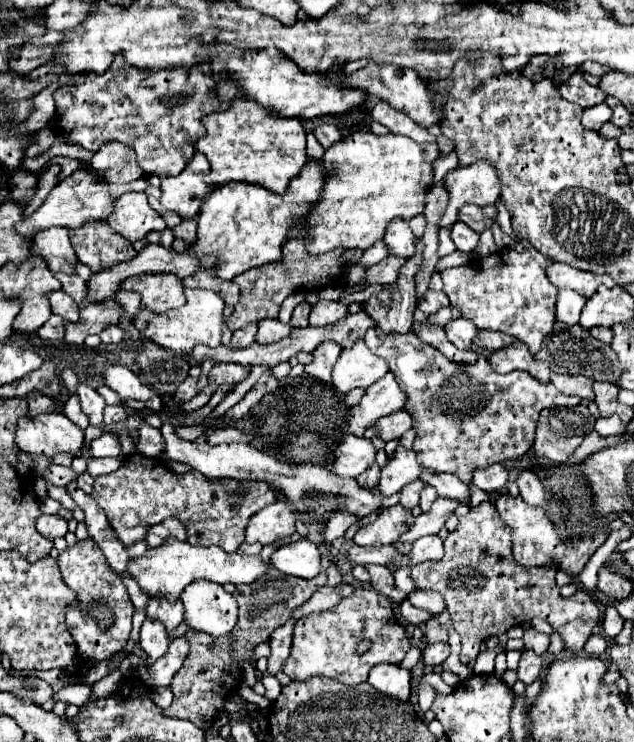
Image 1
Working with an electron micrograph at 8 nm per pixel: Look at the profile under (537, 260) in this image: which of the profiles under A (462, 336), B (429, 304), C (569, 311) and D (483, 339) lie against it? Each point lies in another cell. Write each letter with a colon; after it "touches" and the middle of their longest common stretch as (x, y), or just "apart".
A: touches (471, 321)
B: touches (447, 296)
C: touches (555, 305)
D: touches (498, 331)

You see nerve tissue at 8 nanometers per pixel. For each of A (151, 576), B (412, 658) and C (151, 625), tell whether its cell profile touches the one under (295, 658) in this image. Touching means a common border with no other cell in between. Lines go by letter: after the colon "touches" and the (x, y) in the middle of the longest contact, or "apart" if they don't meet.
A: apart
B: touches (405, 655)
C: apart

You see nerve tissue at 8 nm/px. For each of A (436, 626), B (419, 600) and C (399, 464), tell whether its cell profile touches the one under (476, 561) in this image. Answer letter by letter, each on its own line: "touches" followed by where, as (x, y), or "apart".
A: touches (450, 618)
B: touches (439, 593)
C: apart

